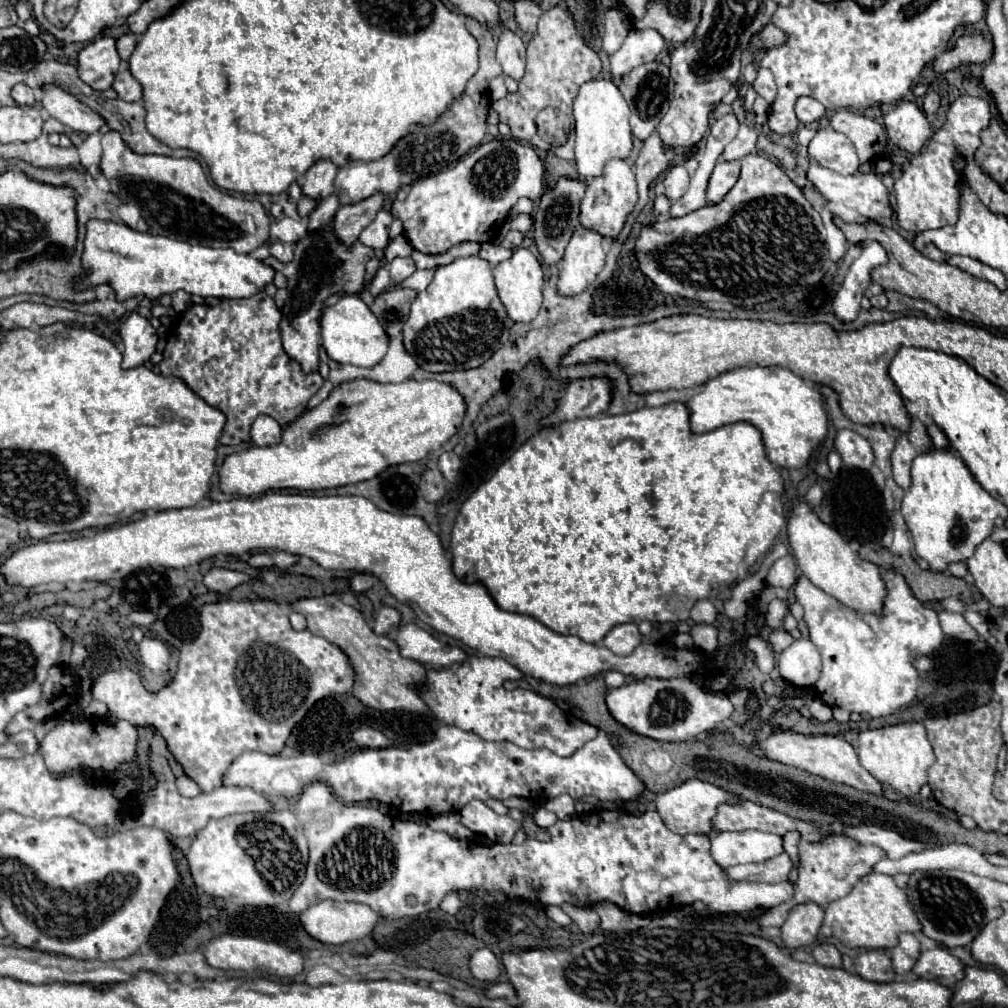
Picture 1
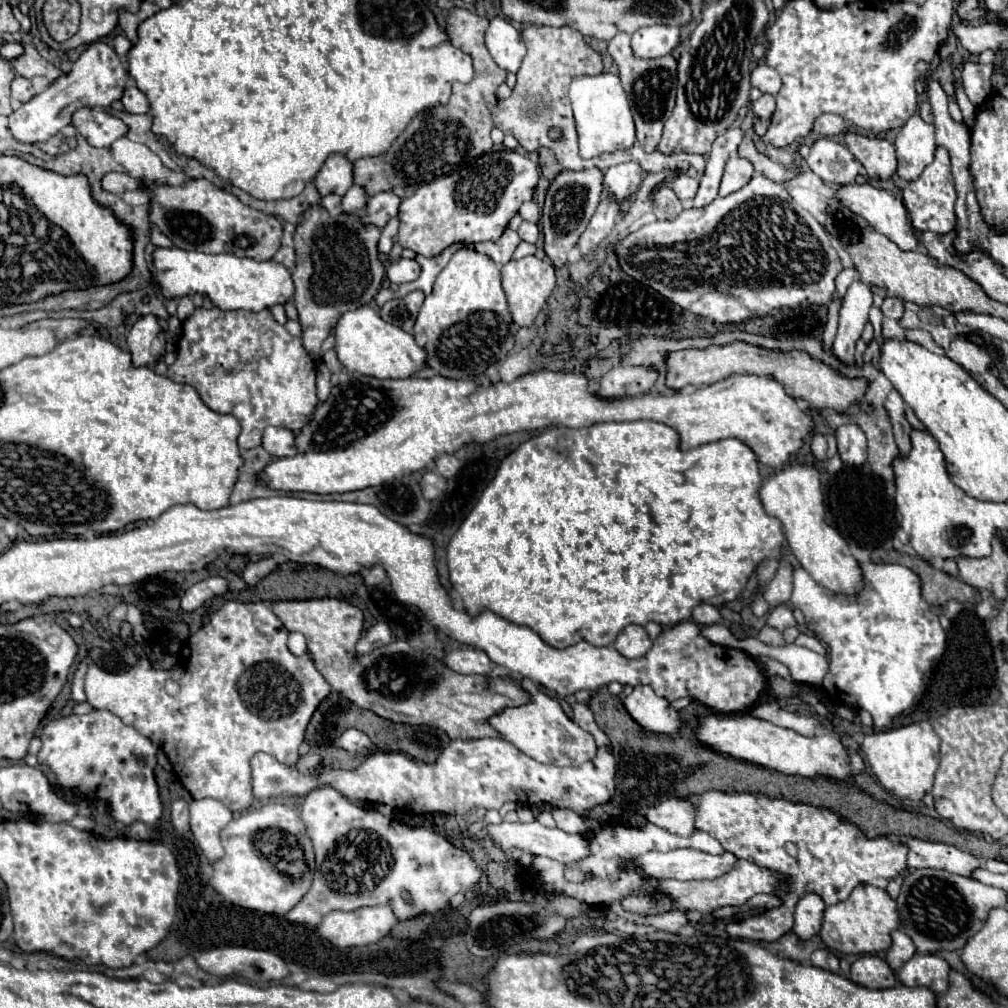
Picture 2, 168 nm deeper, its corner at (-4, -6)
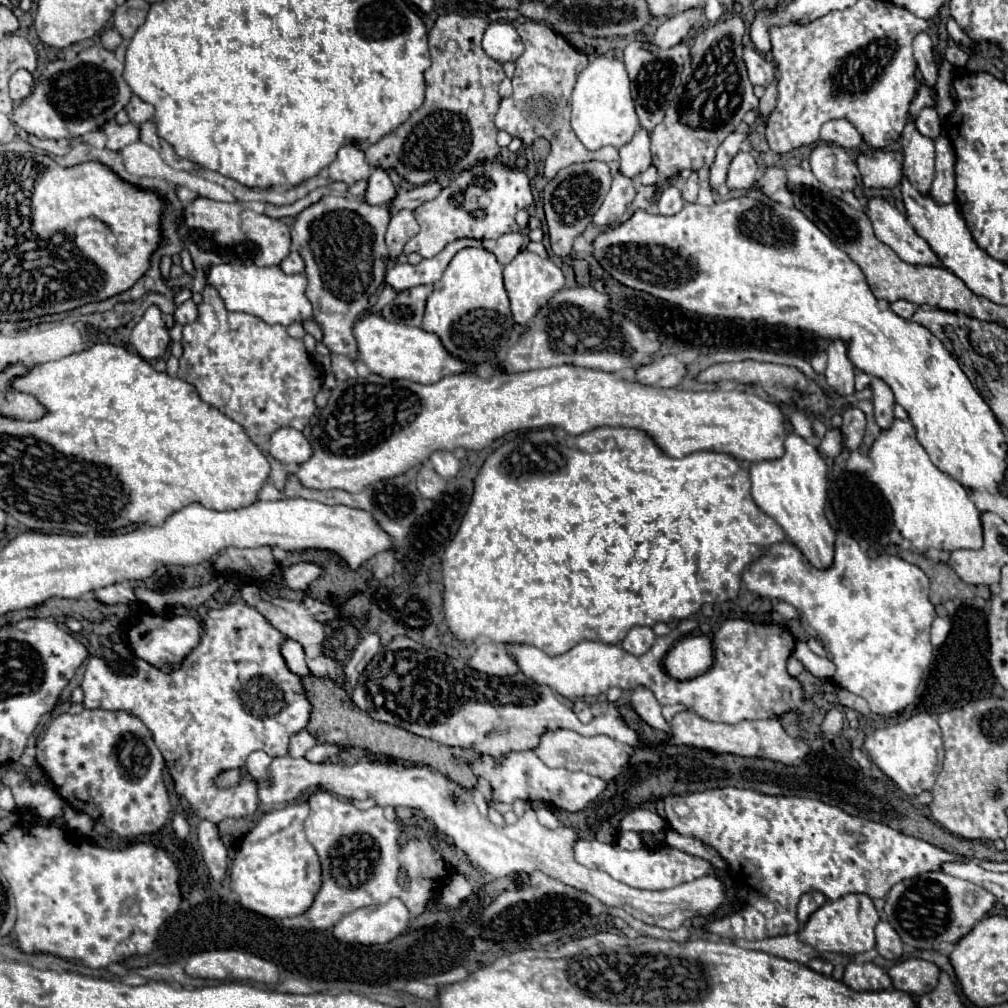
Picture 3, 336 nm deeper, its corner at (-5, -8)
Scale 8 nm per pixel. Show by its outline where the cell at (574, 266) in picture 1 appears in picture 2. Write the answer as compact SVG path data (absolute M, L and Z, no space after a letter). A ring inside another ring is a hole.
M607 194L603 198L603 202L599 204L597 212L593 214L587 230L581 234L579 238L579 250L583 256L589 256L591 250L605 238L609 236L609 232L613 230L615 226L615 220L617 216L621 214L621 202L617 202L613 198L613 194Z

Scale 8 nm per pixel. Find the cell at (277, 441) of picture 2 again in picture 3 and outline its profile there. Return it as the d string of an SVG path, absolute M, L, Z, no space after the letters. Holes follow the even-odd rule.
M280 428L270 438L270 450L276 460L282 464L302 464L312 456L310 442L302 432L294 428Z

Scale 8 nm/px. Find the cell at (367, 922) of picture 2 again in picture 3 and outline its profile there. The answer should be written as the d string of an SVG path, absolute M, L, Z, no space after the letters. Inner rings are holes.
M394 898L382 906L358 908L350 912L332 928L332 934L344 944L384 944L402 934L408 920L408 908L402 900Z

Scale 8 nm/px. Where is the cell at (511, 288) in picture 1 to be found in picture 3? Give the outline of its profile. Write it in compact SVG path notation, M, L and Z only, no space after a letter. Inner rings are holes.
M522 250L508 266L504 266L504 286L510 298L510 308L512 308L512 316L516 324L528 324L536 312L548 304L548 300L562 290L564 286L564 274L562 270L548 258L540 258L538 254L526 252Z

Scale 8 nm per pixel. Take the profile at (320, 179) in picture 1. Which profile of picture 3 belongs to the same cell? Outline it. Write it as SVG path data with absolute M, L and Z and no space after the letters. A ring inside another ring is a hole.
M342 146L336 160L328 166L328 176L332 182L344 182L348 186L366 180L372 168L366 164L366 156L356 146Z

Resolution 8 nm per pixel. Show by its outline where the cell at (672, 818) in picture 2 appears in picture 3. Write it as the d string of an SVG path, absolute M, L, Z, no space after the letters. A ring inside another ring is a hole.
M638 808L638 810L634 810L622 818L622 830L658 834L658 832L668 832L670 826L658 812Z

